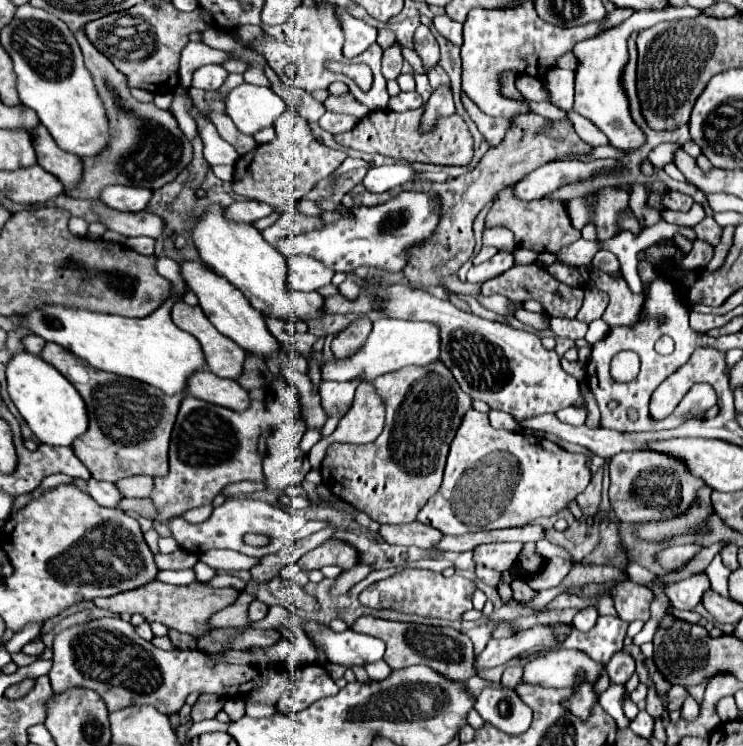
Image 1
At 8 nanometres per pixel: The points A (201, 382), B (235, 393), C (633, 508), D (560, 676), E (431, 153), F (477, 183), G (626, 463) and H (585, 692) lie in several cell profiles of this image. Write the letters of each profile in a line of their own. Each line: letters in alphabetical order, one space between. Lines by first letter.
A B
C G
D
E
F
H

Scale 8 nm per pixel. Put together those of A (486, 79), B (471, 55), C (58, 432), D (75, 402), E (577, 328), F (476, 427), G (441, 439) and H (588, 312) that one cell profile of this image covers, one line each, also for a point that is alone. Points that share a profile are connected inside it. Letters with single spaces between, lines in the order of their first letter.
A B
C D
E
F
G
H

